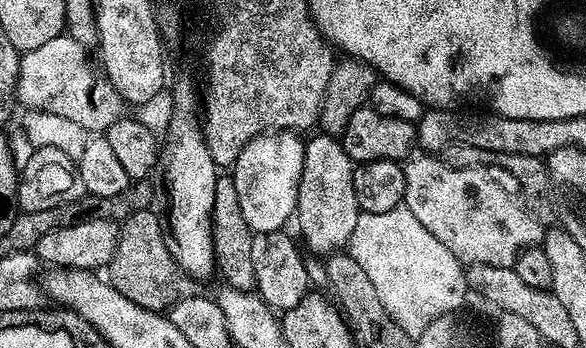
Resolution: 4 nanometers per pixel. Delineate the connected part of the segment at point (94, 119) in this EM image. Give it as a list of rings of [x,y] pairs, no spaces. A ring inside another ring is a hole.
[[[63,34],[36,46],[36,50],[21,53],[18,62],[18,95],[30,110],[45,110],[72,118],[76,126],[84,126],[88,134],[102,134],[112,122],[122,119],[124,102],[120,94],[104,78],[94,84],[94,68],[90,65],[88,50],[76,38]]]

